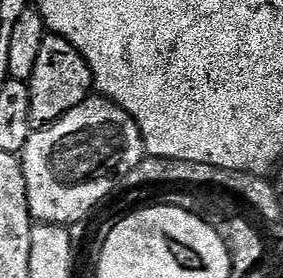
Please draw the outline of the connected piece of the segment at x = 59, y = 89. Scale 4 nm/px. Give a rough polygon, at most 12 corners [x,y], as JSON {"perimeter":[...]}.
{"perimeter":[[47,34],[30,78],[30,122],[55,123],[91,98],[94,74]]}

